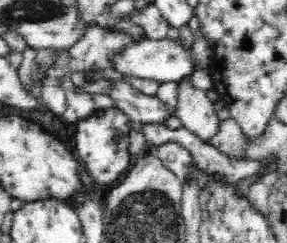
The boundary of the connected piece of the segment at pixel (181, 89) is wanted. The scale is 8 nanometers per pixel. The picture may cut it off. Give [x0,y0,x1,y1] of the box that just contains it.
[175,78,221,143]

